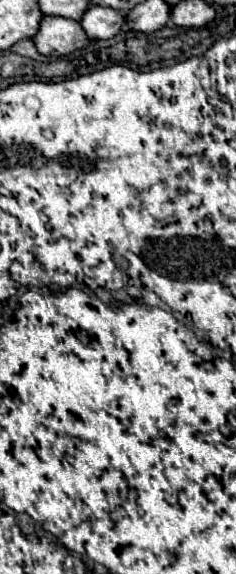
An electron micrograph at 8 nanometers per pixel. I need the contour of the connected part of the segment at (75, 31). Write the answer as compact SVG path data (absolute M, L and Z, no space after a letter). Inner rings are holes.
M45 16L39 22L39 30L33 36L35 48L43 56L67 56L73 50L85 48L89 44L89 38L85 32L81 32L81 24L75 20L61 20L55 16Z

